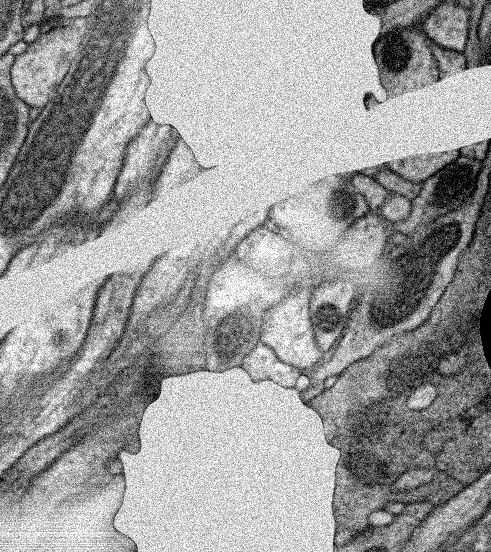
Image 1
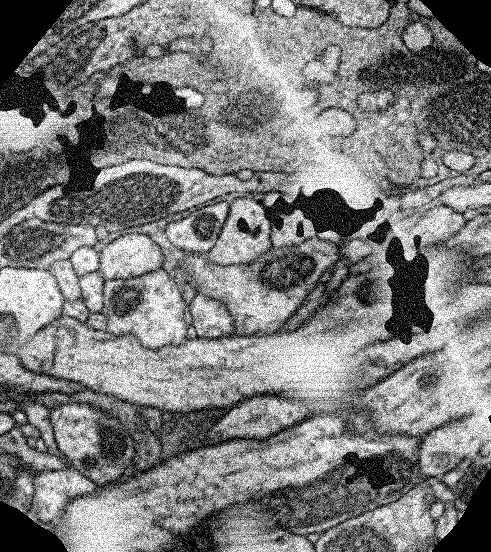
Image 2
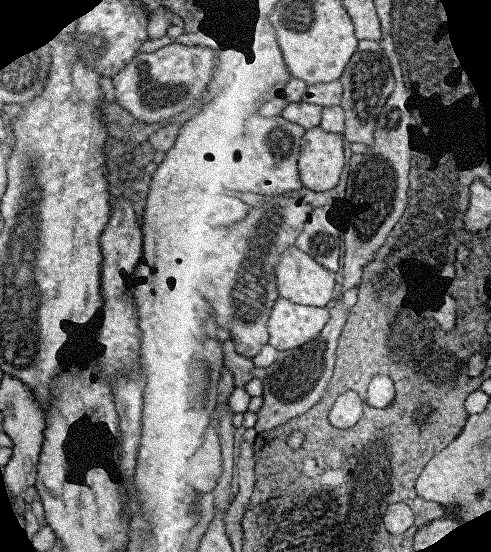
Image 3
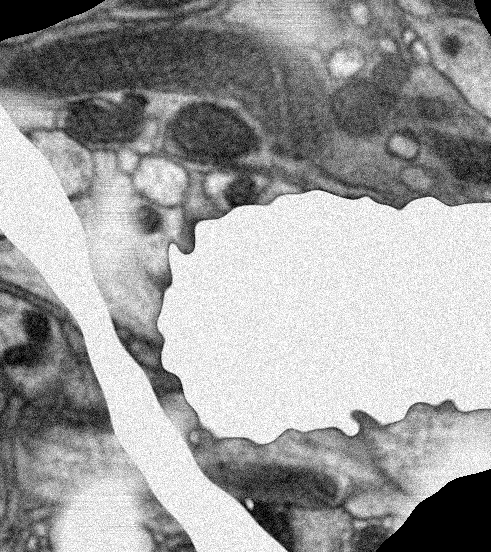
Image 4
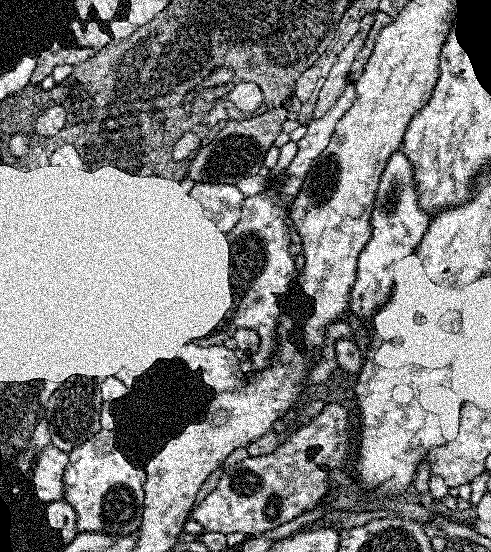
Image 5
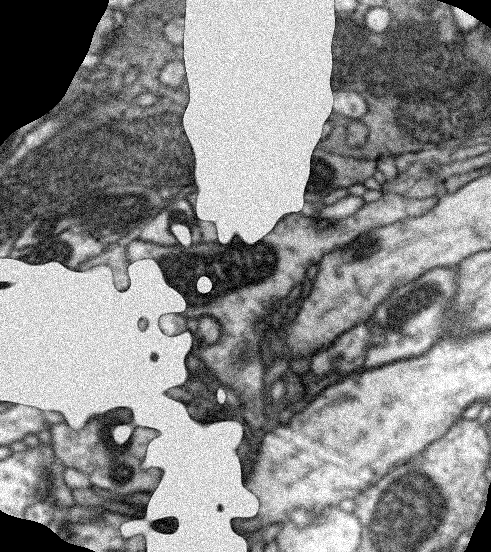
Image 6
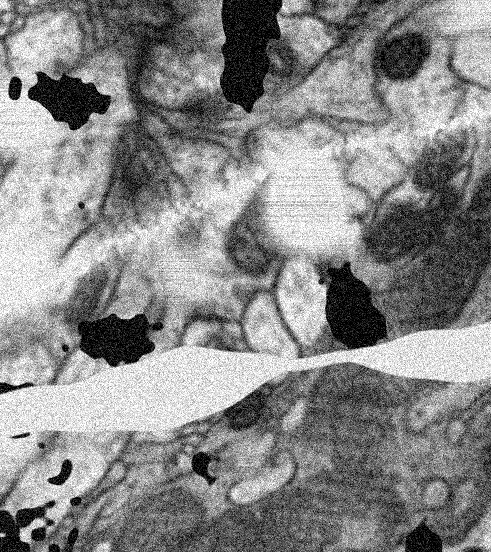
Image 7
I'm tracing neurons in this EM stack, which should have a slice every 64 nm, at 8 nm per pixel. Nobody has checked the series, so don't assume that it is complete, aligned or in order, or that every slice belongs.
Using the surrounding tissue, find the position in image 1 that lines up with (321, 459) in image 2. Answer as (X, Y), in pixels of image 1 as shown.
(77, 177)

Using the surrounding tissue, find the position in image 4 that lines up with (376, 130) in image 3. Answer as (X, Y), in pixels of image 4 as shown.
(144, 121)

